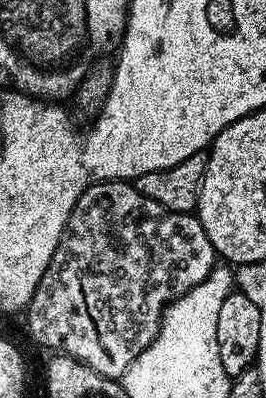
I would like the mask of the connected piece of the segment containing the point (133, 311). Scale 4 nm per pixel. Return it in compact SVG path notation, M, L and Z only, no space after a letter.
M109 179L92 183L86 193L77 201L69 221L66 222L62 236L59 238L57 249L54 250L53 257L50 258L49 265L46 266L45 273L42 274L41 281L38 282L38 287L25 309L29 333L41 346L49 348L49 351L61 350L64 355L73 355L88 363L97 373L118 380L127 372L131 362L155 340L155 334L159 332L163 320L165 306L174 296L183 295L195 285L200 284L212 271L216 261L216 249L209 241L198 216L190 212L166 211L160 203L145 197L127 181Z

